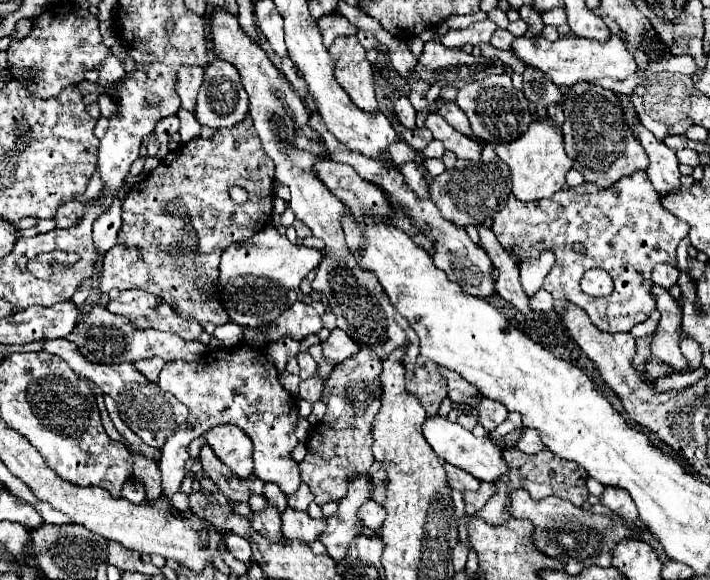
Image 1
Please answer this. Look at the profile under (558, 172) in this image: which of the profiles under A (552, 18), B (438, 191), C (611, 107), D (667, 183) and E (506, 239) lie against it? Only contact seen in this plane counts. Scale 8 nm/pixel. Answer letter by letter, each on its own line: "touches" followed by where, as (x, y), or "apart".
A: apart
B: touches (507, 165)
C: touches (565, 150)
D: apart
E: touches (536, 199)

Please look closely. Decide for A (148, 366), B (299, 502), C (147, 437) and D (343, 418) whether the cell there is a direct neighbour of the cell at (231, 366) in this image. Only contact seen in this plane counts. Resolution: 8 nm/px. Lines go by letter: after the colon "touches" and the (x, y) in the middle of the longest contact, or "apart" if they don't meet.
A: touches (160, 371)
B: touches (295, 490)
C: touches (180, 402)
D: touches (299, 473)

